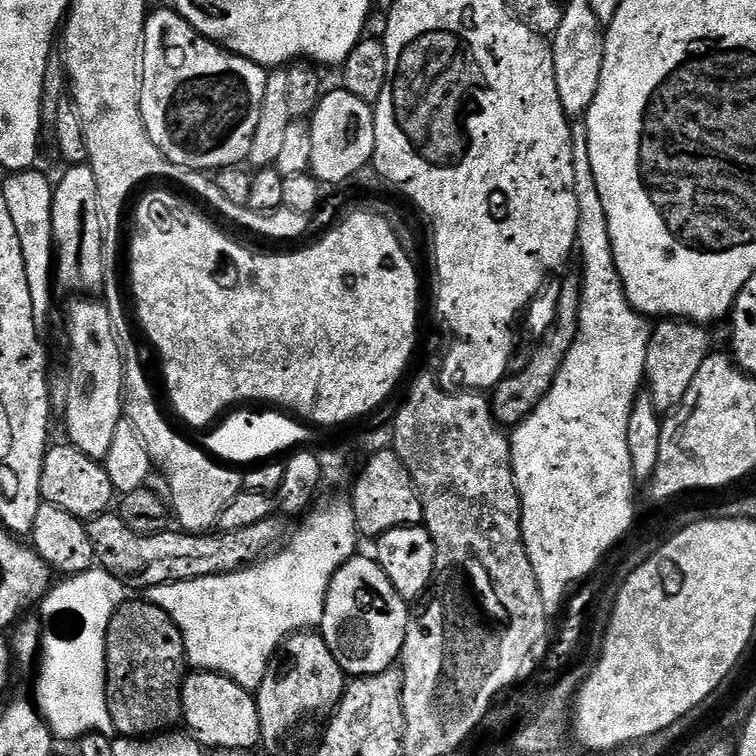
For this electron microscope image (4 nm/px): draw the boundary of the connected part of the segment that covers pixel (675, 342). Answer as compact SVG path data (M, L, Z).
M675 318L659 321L649 333L647 354L645 387L646 394L651 398L656 411L668 414L675 411L686 396L690 384L697 376L702 362L708 355L707 329L696 325L692 321L679 321Z

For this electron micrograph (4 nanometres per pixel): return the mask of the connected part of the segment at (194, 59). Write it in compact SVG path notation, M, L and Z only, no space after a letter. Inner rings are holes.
M171 7L168 8L162 9L161 12L154 13L155 11L153 11L144 21L142 71L140 74L140 109L142 110L142 122L150 134L150 142L154 142L154 146L158 146L160 153L178 166L186 166L197 170L219 170L228 168L231 164L243 165L250 154L250 142L254 142L254 130L258 126L258 118L262 118L262 98L266 94L268 72L261 64L255 64L252 60L236 56L228 49L215 44L213 40L208 40L201 32L194 30L194 26L190 26L190 22L186 22L186 18L182 18L179 12Z

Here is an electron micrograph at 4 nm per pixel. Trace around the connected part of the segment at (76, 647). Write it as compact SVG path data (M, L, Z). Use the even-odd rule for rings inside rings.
M93 566L88 572L65 579L63 582L65 584L57 583L38 605L39 611L44 611L43 619L52 620L52 625L49 628L47 625L42 632L42 647L38 657L40 673L36 676L36 697L34 697L36 710L48 723L48 729L57 741L76 742L82 736L93 734L111 737L114 729L108 709L106 630L110 626L110 618L126 599L126 589L118 578L114 578L114 574L99 566Z

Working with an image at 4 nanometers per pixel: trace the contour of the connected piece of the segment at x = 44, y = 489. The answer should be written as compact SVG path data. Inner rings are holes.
M71 442L63 443L53 443L44 453L40 498L43 503L62 506L66 514L74 514L79 520L87 522L109 511L118 493L101 461L82 454L82 450L75 448ZM112 499L114 499L113 504Z

